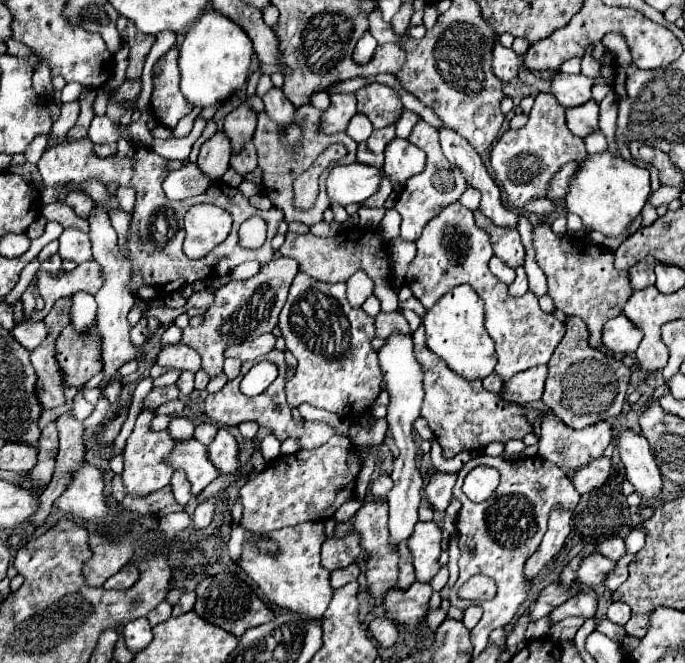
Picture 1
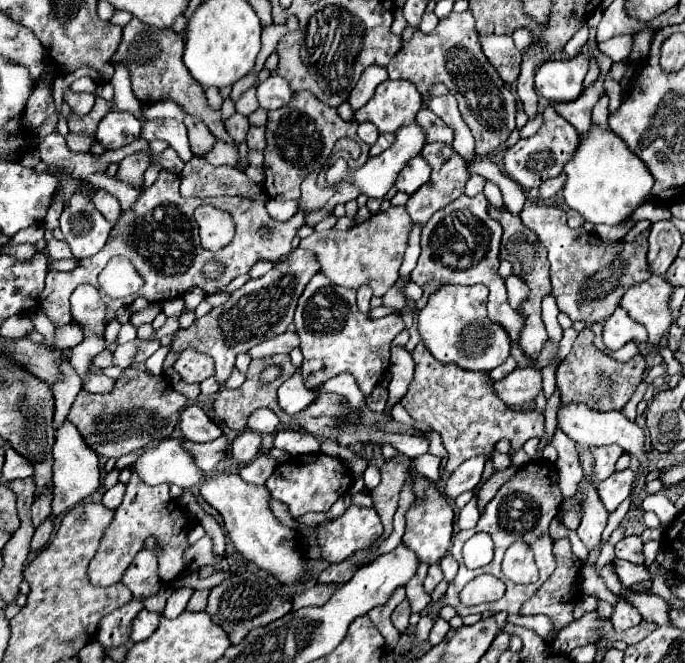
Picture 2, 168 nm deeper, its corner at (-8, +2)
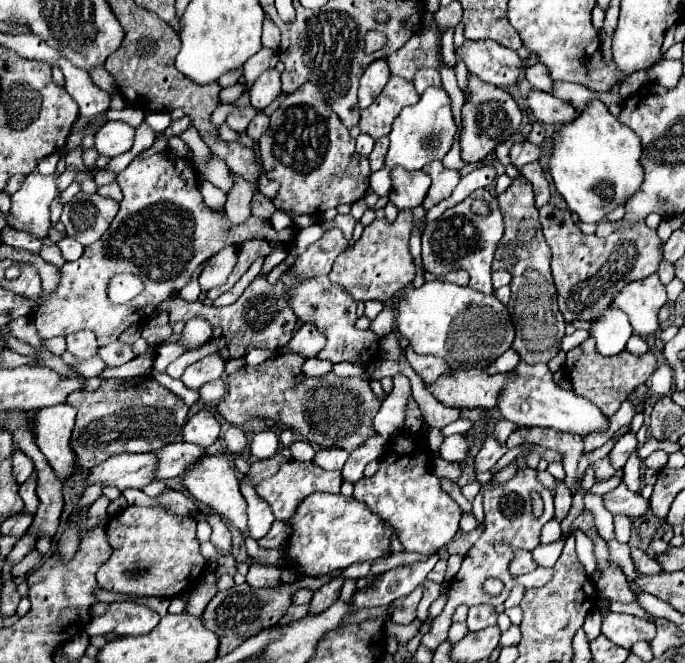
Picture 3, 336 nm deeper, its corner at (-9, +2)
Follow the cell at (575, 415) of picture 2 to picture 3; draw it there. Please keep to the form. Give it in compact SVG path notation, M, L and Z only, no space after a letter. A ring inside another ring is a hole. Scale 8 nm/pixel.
M523 361L509 373L501 397L497 403L497 409L501 415L509 421L513 421L519 427L553 427L559 431L569 431L569 433L579 433L579 435L589 435L593 431L605 431L607 429L607 417L591 401L585 397L563 389L561 385L555 383L553 373L545 363L539 365L525 365Z

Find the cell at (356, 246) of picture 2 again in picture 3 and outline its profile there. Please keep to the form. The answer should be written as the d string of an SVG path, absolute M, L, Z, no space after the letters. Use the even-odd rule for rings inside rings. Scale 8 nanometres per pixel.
M401 211L395 223L387 223L387 219L375 219L369 227L365 227L359 241L349 245L345 253L341 253L329 279L345 287L355 301L389 301L393 299L403 287L407 287L415 277L415 263L409 253L409 235L413 227L411 211Z

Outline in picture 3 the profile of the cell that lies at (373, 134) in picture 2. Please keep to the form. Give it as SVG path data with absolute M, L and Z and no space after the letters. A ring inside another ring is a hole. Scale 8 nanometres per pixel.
M361 133L361 135L357 137L357 153L363 155L363 157L369 157L369 153L373 151L373 143L375 143L375 141L373 141L369 135L363 135L363 133Z

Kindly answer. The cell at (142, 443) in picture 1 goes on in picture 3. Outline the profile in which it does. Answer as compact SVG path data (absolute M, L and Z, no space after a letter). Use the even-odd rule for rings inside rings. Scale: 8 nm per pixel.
M127 507L111 517L107 525L107 541L113 549L109 557L111 567L97 571L97 583L111 593L123 593L131 597L177 597L191 591L203 577L205 559L199 551L199 539L195 535L195 518L169 515L159 507ZM141 567L143 577L135 577L133 569Z

